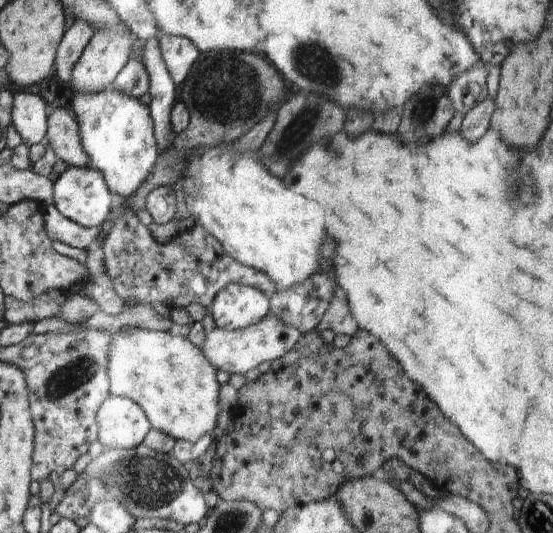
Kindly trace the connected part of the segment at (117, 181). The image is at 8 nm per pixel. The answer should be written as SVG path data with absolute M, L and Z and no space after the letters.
M112 82L95 93L76 92L72 106L89 164L102 173L111 194L126 200L148 178L160 154L149 105L124 94Z

